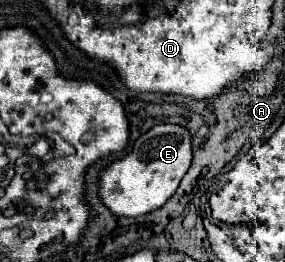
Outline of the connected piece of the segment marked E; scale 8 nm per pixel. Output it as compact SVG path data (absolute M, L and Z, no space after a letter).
M159 123L143 133L131 153L113 161L101 173L101 199L115 213L123 217L139 217L159 209L179 187L179 181L187 173L193 161L193 141L189 129L173 123Z

